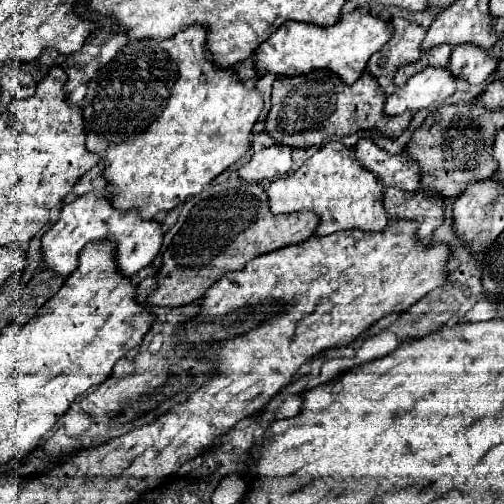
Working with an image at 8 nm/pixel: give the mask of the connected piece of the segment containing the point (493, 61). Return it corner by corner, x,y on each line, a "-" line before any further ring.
474,45
454,47
450,55
450,65
448,65
450,73
456,79
464,79
474,85
488,81
490,75
496,71
496,67
498,67
498,59

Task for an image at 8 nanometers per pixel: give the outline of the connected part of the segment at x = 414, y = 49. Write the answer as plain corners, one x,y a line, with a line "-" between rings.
400,17
392,19
392,25
394,25
392,39
370,57
366,67
366,71
376,77
376,81
380,83
388,97
396,91
394,75
398,67
420,59
420,43
426,35
424,27

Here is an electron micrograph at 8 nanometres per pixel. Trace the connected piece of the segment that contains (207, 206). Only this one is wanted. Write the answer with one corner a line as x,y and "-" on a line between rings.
230,175
222,183
210,183
210,185
206,185
206,189
200,195
190,197
184,203
176,225
172,227
172,231
166,237
170,243
164,245
166,251
162,253
162,269
160,269
160,273
156,277
158,287
148,295
146,301
150,305
158,305
158,307
182,307
182,305
194,303
224,273
244,269
244,265
250,259
260,257
264,253
270,253
274,249
282,249
286,245
298,245
298,243
306,241
308,237
314,235
316,225
318,225
318,215
314,215
310,211
290,213
290,215
274,215
274,213
270,213
266,191
256,183
242,181
242,179
234,177
234,175

